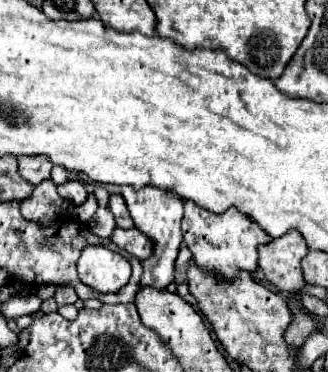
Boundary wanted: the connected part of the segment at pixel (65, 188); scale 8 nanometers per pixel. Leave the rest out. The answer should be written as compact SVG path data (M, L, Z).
M68 180L68 182L60 184L58 186L58 194L62 198L74 202L74 204L82 204L86 200L86 196L88 196L88 192L84 190L84 186L78 180Z

